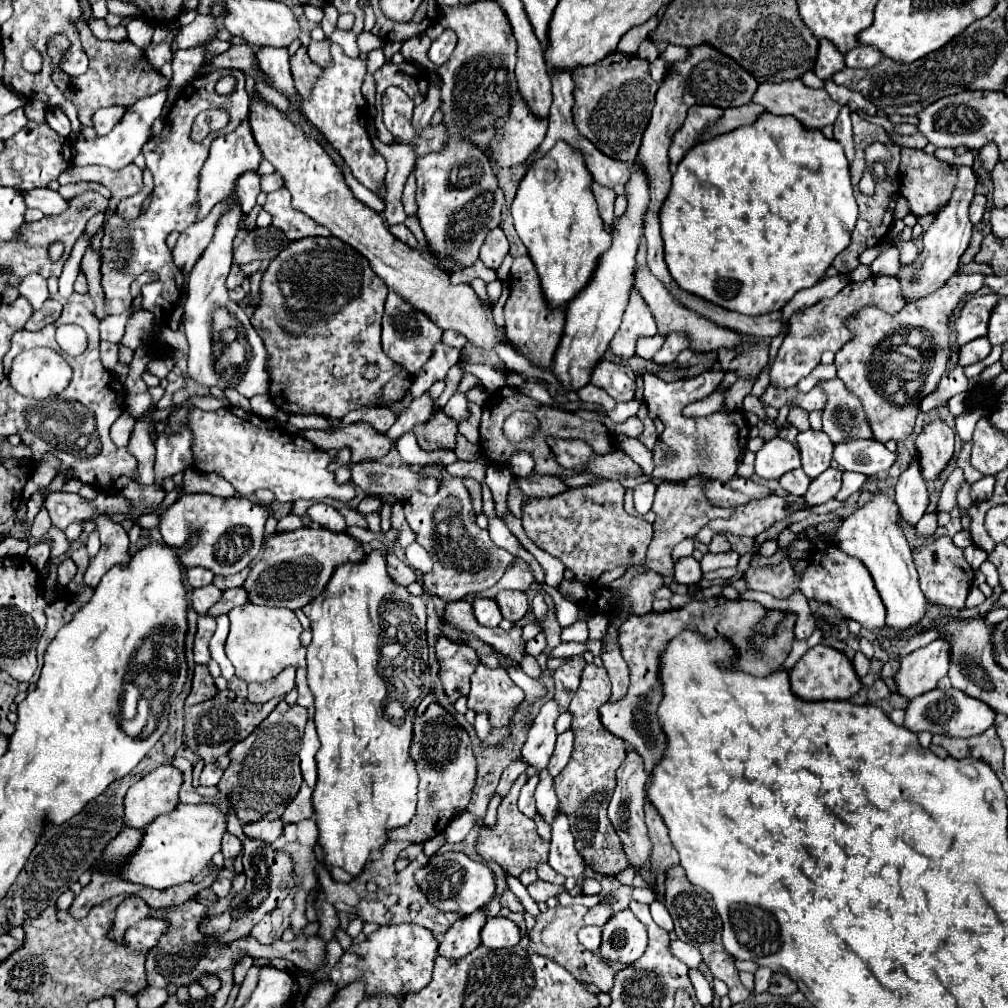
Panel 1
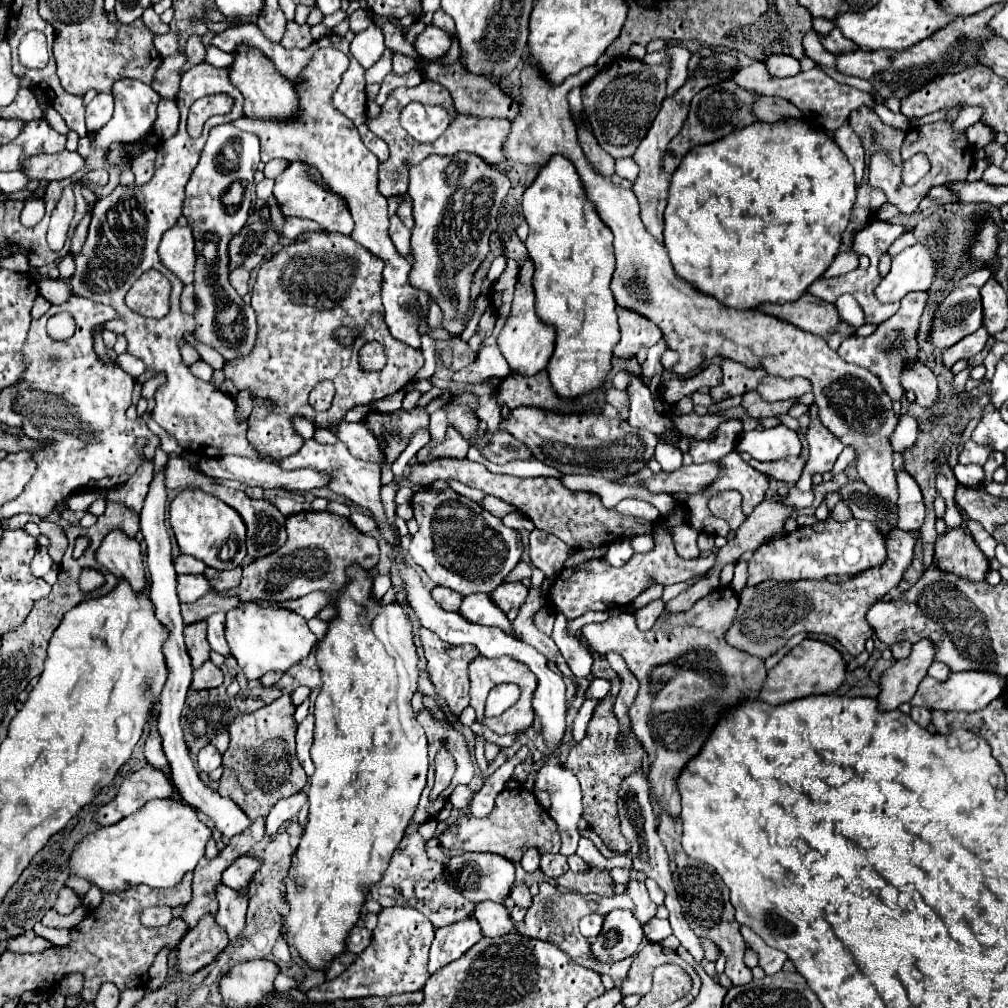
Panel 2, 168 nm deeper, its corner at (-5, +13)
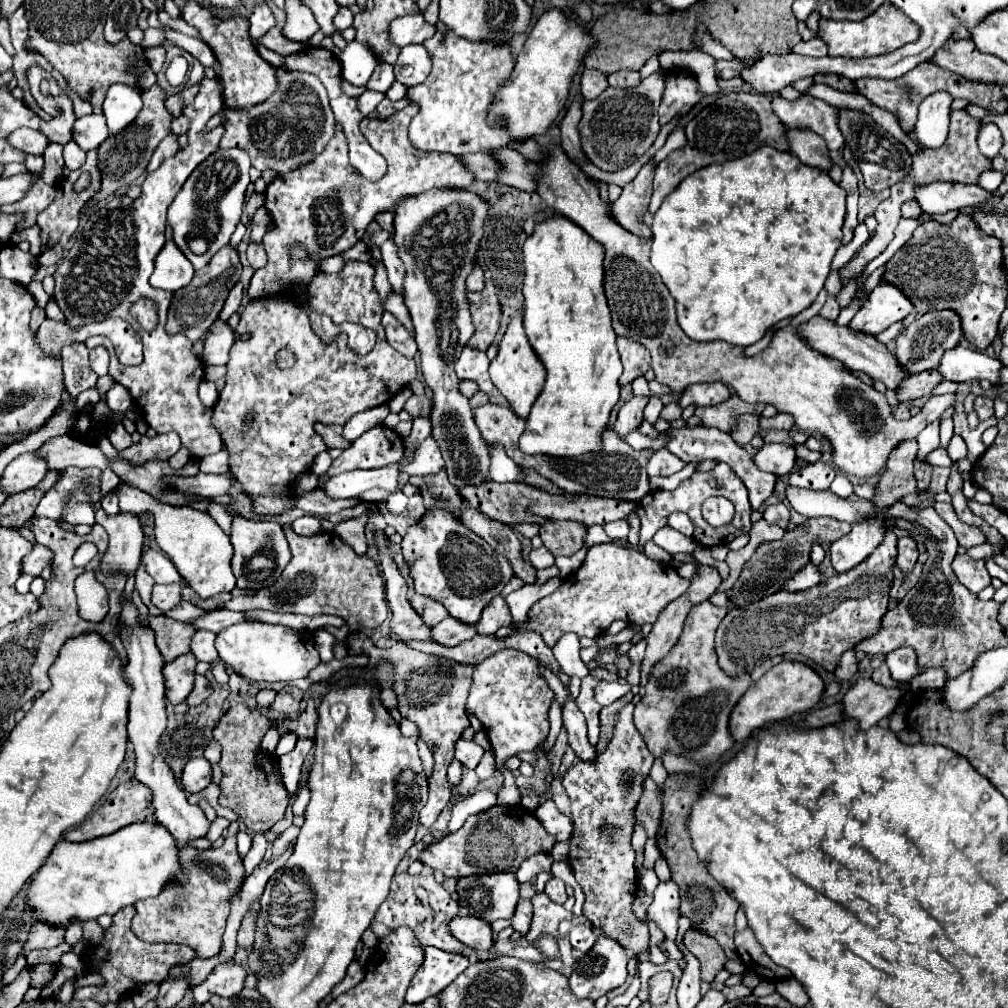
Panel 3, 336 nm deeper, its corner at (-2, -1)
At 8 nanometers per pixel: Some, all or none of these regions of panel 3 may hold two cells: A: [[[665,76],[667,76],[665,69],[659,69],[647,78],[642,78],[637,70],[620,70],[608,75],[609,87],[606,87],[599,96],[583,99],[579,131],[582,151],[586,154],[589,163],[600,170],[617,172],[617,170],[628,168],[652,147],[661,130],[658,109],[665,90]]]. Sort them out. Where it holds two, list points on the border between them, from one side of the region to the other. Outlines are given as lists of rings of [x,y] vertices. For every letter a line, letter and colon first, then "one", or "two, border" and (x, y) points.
A: two, border (642, 78), (636, 85), (631, 87), (609, 87)

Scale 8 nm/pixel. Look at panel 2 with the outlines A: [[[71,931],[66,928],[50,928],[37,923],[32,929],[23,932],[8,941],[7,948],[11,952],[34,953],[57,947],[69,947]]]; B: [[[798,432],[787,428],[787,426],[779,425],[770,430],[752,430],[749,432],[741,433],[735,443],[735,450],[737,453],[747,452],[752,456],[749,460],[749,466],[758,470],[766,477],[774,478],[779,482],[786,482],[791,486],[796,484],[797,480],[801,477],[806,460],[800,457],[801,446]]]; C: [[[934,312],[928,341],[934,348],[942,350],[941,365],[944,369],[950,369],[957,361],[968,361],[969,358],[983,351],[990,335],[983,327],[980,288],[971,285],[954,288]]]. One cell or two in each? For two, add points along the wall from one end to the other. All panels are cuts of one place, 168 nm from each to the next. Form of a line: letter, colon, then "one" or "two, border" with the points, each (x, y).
A: two, border (32, 928), (42, 937), (53, 944)
B: two, border (798, 456), (787, 456), (772, 461), (753, 459)
C: two, border (982, 327), (979, 327), (942, 351)

